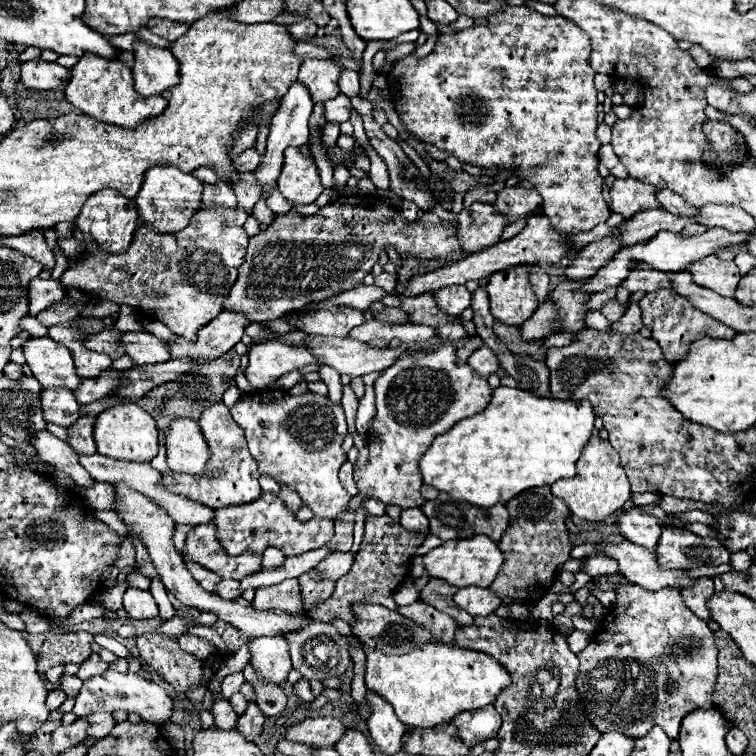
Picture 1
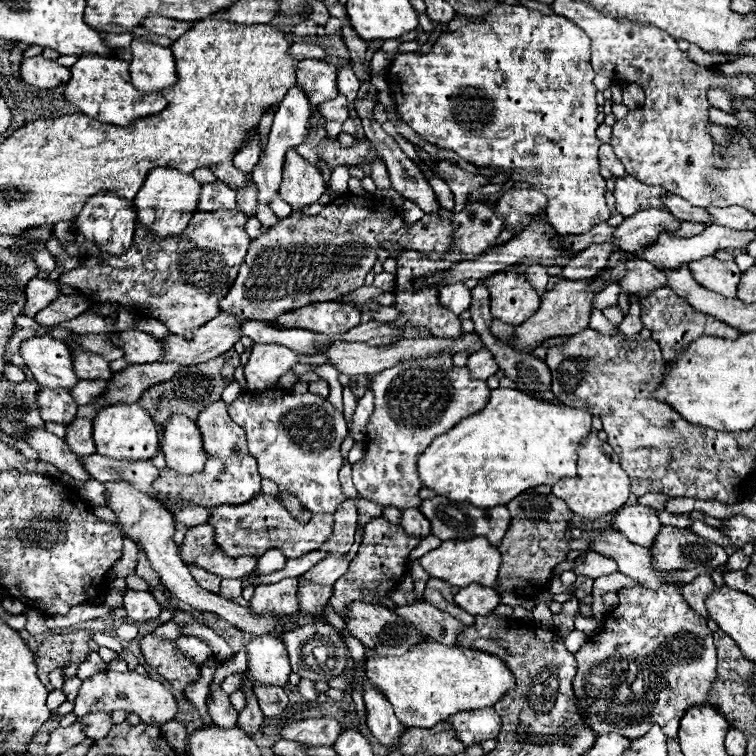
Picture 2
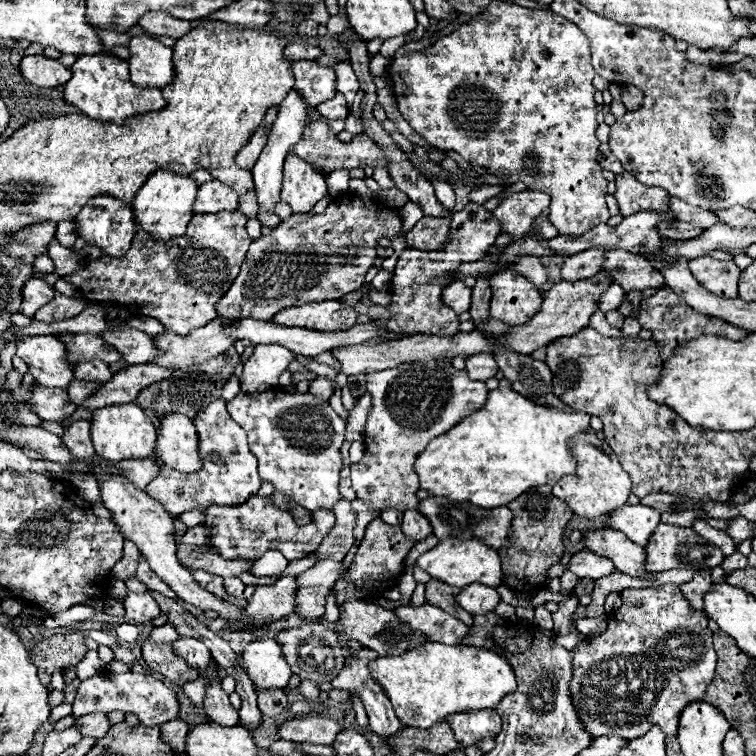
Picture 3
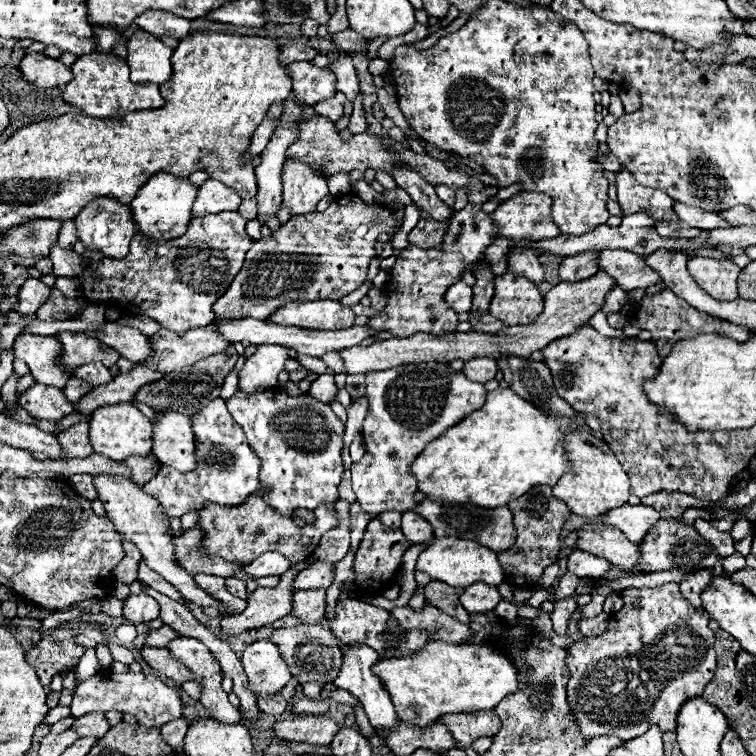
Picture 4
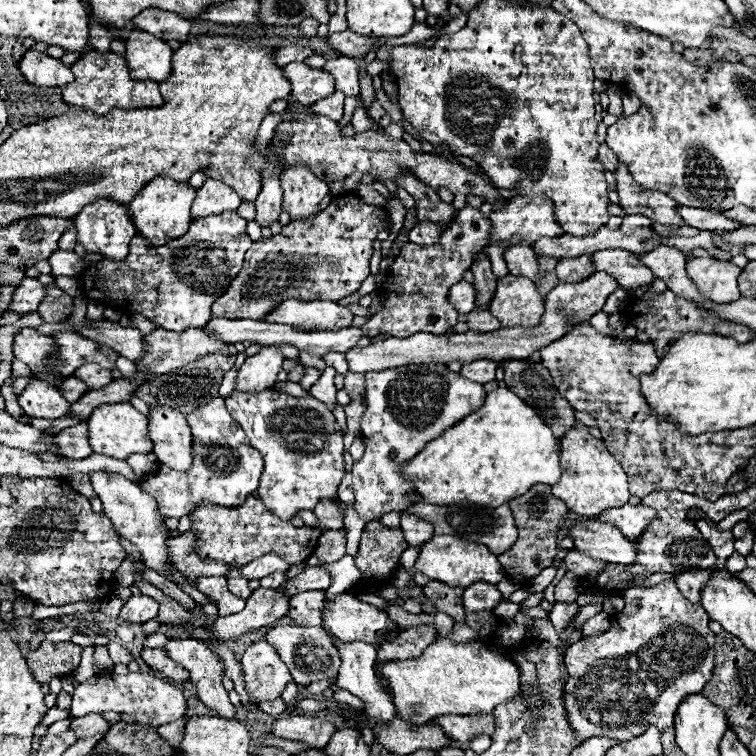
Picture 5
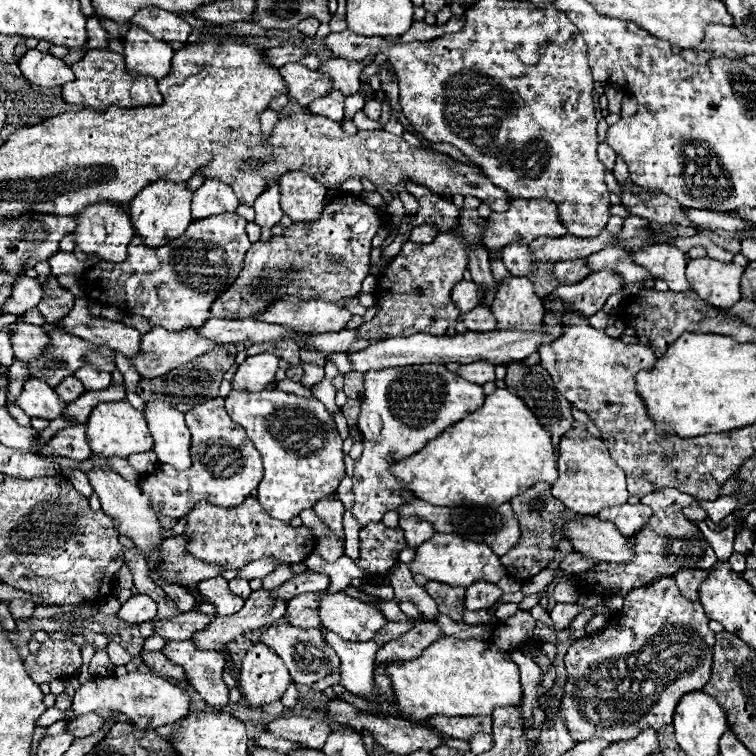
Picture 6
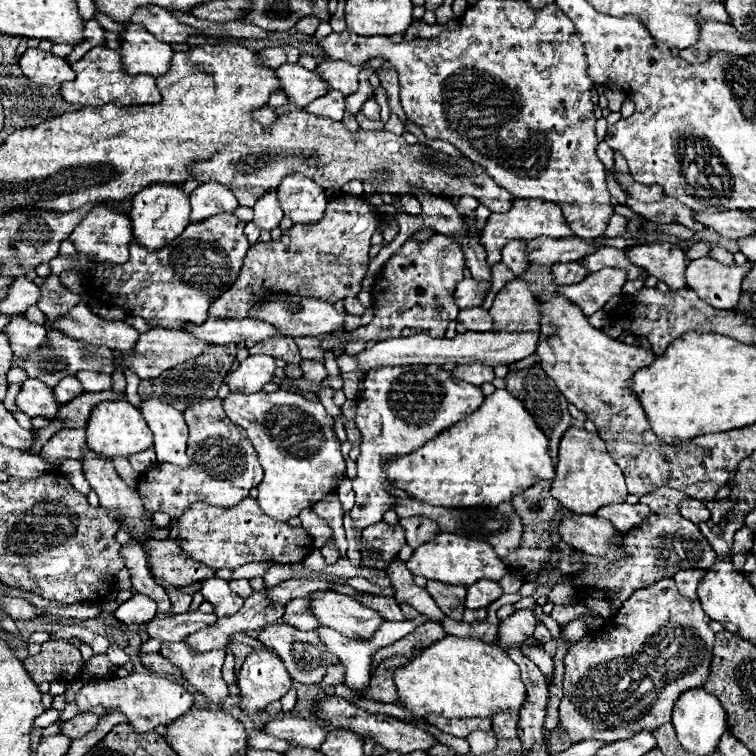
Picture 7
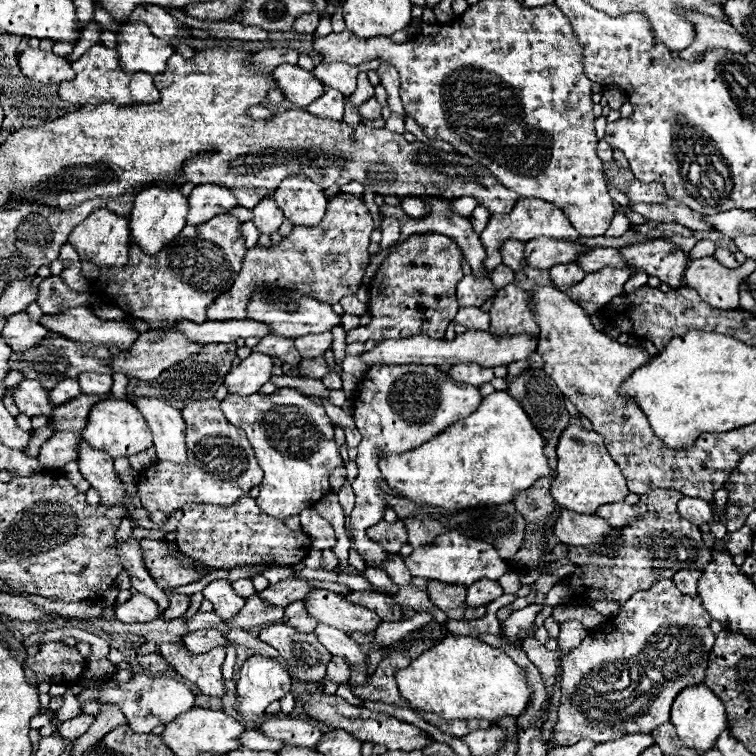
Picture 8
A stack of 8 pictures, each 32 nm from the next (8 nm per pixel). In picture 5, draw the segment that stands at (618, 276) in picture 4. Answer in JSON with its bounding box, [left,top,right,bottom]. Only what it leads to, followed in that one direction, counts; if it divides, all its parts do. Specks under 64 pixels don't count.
[592,248,656,288]

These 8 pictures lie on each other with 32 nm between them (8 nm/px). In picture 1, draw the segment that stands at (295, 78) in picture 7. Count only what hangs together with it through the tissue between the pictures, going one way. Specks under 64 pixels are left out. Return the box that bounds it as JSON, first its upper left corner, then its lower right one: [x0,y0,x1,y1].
[298,60,344,104]

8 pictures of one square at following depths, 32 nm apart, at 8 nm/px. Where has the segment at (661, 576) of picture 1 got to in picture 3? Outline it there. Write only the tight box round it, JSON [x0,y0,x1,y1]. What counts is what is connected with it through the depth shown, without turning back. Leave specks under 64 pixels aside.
[582,528,652,578]

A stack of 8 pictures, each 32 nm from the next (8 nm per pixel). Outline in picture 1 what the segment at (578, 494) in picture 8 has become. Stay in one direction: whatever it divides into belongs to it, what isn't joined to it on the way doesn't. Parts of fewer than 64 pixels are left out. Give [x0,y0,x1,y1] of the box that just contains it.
[552,432,630,522]

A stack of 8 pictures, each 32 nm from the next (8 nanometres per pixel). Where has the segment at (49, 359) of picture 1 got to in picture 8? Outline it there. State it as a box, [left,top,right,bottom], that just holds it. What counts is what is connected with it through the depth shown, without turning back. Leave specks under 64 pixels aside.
[2,312,46,352]

